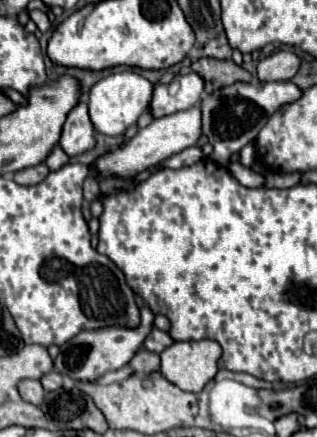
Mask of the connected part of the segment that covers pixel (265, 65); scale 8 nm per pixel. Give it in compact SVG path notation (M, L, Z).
M279 51L259 61L257 75L259 81L289 81L299 71L299 57L295 53Z

